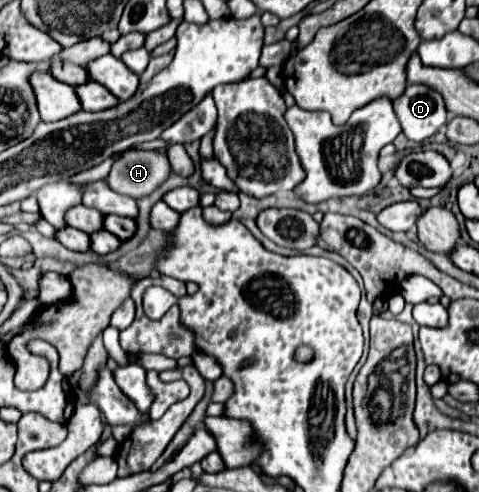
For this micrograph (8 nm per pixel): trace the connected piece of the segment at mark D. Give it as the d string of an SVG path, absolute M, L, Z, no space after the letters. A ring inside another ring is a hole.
M408 84L394 100L394 110L402 132L412 142L428 140L446 124L444 98L426 84Z

